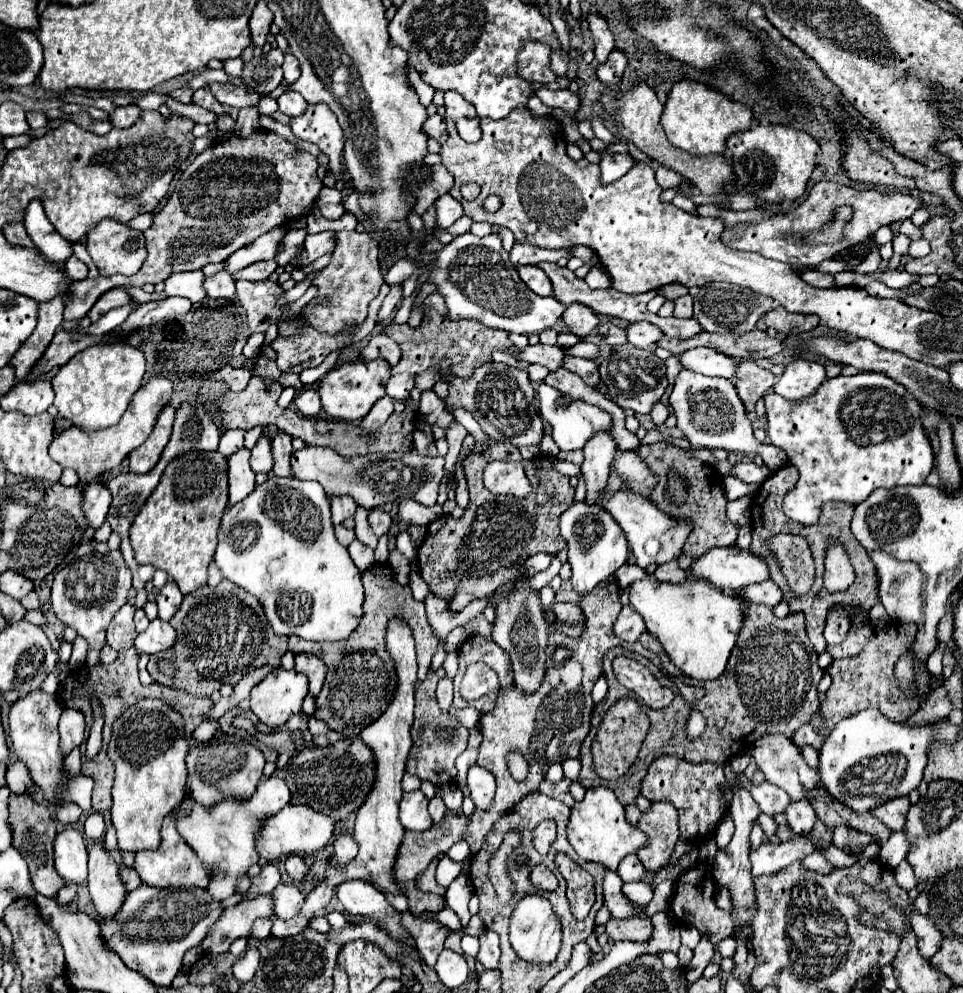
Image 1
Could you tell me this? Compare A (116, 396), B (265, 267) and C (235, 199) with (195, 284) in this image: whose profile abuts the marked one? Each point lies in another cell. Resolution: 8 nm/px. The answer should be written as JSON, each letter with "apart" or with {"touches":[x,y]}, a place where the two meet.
{"A":"apart","B":"apart","C":{"touches":[182,271]}}

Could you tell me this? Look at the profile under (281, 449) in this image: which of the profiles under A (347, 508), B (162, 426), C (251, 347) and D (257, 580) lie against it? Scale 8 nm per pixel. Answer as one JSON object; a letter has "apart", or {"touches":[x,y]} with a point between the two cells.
{"A":"apart","B":"apart","C":"apart","D":{"touches":[284,476]}}

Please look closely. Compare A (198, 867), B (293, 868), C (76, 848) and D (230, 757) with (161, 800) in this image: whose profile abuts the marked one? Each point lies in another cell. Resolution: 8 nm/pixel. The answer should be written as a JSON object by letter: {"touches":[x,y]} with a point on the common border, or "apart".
{"A":{"touches":[160,833]},"B":"apart","C":"apart","D":{"touches":[186,770]}}

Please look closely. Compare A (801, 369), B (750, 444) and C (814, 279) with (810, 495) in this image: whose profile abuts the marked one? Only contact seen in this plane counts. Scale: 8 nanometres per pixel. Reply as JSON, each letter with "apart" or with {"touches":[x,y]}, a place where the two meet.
{"A":{"touches":[802,398]},"B":{"touches":[780,449]},"C":"apart"}

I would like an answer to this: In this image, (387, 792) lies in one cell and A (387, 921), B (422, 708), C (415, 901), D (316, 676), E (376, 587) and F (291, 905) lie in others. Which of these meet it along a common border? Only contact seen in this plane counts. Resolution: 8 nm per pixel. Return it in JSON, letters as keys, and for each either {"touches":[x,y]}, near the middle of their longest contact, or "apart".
{"A":{"touches":[354,879]},"B":{"touches":[410,727]},"C":{"touches":[394,864]},"D":"apart","E":{"touches":[412,637]},"F":{"touches":[294,916]}}

